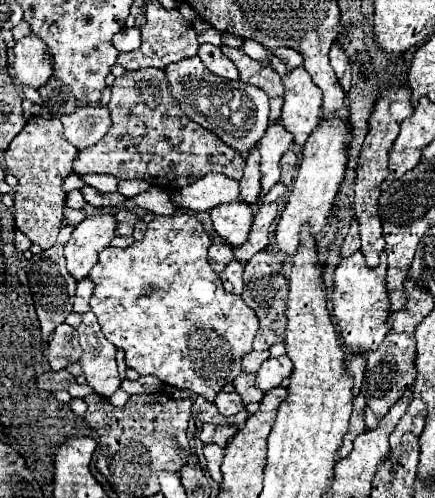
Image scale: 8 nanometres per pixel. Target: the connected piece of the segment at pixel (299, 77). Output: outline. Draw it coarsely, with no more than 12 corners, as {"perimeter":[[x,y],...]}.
{"perimeter":[[304,67],[282,81],[282,125],[302,147],[320,121],[322,95]]}

